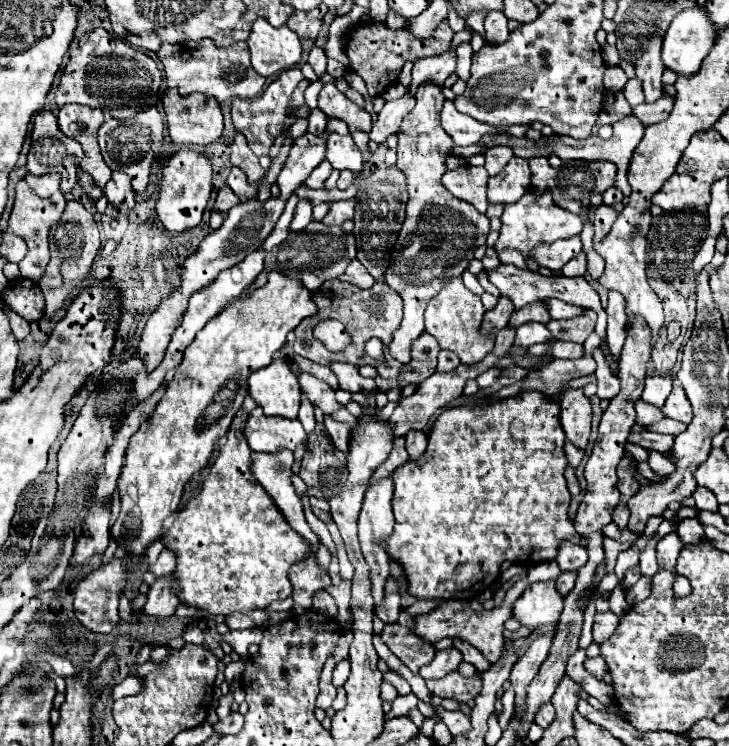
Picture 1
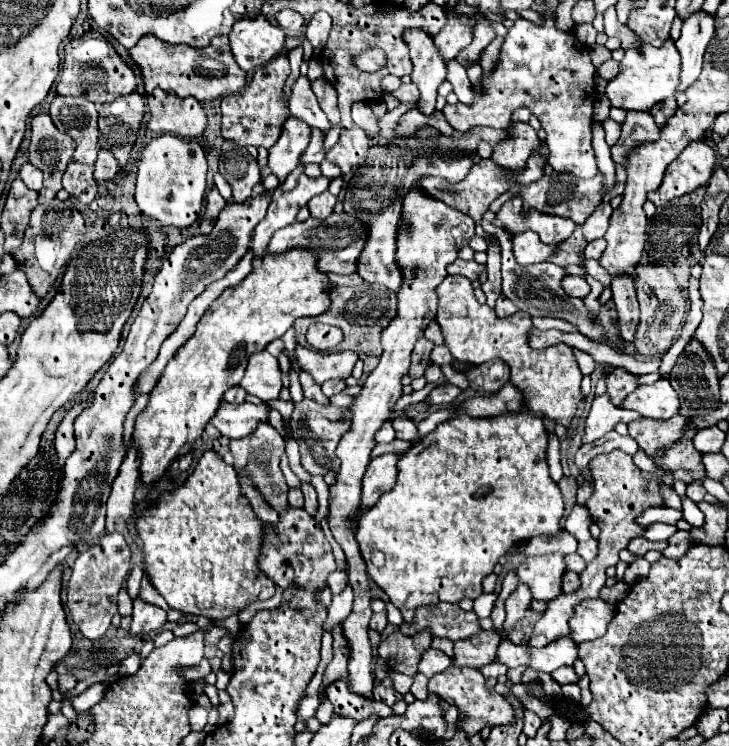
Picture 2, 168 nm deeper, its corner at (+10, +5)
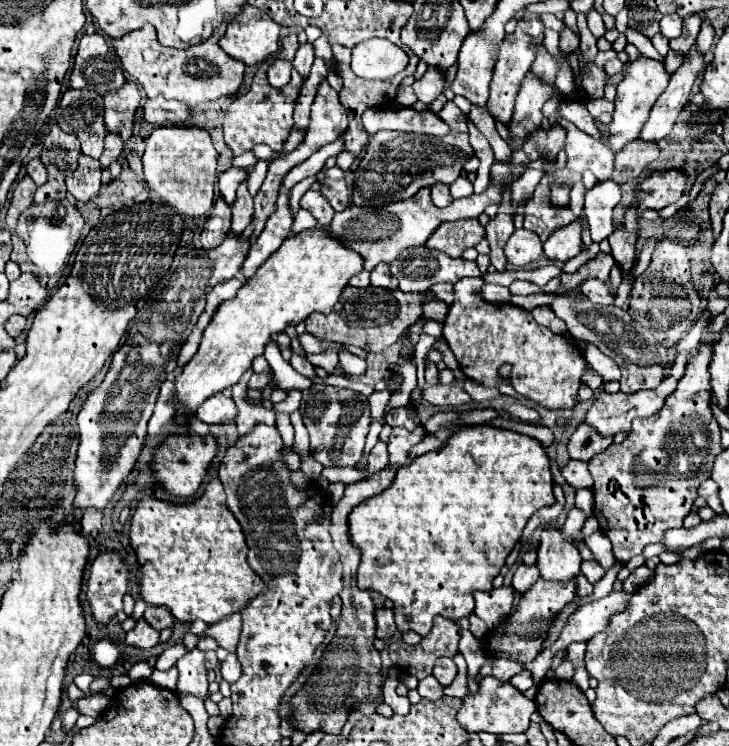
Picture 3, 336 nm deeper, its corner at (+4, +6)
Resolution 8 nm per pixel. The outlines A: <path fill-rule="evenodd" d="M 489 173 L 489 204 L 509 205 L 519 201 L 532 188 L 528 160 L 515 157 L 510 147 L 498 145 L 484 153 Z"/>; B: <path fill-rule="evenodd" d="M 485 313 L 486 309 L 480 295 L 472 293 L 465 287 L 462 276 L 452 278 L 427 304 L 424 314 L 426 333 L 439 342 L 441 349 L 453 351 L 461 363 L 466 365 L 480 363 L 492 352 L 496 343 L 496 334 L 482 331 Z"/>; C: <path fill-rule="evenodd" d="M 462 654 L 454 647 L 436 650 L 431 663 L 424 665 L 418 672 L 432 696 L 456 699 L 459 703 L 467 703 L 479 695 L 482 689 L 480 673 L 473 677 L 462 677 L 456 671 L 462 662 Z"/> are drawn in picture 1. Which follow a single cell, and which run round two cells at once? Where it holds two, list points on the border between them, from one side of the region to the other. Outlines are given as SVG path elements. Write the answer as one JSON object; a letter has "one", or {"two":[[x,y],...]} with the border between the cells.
{"A":{"two":[[514,156],[498,173],[490,178]]},"B":"one","C":{"two":[[455,671],[453,670],[440,678],[426,679]]}}

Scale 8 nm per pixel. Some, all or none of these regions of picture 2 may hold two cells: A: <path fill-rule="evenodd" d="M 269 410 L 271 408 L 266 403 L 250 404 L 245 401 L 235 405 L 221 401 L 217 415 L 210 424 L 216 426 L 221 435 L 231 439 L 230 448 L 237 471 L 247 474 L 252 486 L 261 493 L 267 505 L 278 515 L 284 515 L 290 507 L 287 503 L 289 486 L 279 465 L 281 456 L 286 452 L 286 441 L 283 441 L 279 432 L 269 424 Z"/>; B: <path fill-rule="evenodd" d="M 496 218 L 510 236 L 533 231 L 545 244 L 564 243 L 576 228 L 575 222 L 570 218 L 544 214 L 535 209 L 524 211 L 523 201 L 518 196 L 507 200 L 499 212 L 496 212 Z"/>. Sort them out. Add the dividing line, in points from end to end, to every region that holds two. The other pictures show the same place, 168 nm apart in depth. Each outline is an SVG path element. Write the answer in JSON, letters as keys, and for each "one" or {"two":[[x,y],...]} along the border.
{"A":{"two":[[268,423],[262,423],[251,434],[243,438],[231,439]]},"B":"one"}

